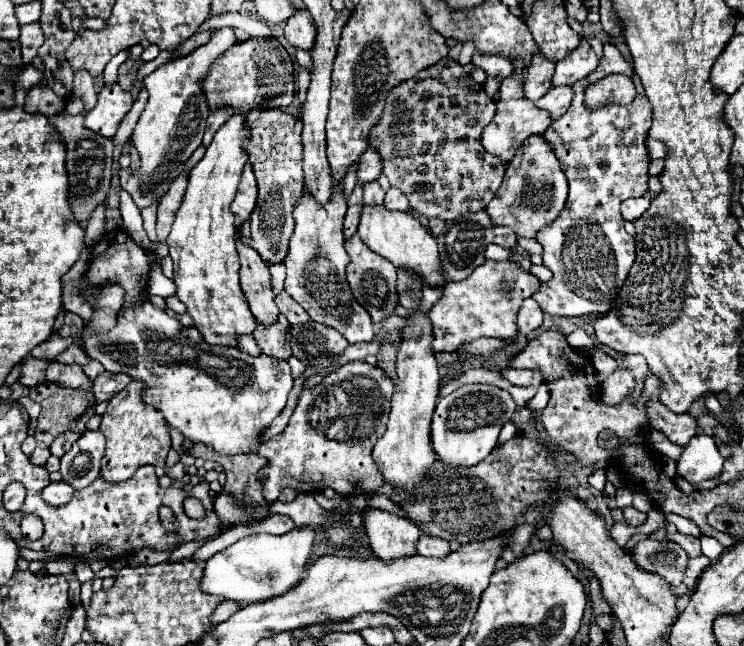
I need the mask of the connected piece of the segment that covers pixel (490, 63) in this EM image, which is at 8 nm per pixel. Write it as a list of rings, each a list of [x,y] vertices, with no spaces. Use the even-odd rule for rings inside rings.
[[[475,53],[473,55],[473,61],[471,61],[475,67],[481,67],[487,75],[487,79],[495,79],[499,77],[501,81],[507,79],[507,77],[513,77],[515,75],[515,67],[511,61],[499,57],[499,55],[485,55],[485,53]]]

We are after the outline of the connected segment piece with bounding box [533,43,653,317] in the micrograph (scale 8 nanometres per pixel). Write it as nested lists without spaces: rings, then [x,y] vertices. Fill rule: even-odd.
[[[605,43],[603,59],[599,63],[597,73],[589,73],[583,81],[573,85],[575,97],[569,111],[553,121],[543,135],[553,145],[569,181],[565,209],[553,223],[537,233],[537,241],[543,245],[543,265],[553,271],[553,279],[543,283],[533,299],[547,315],[605,315],[615,303],[615,297],[619,295],[619,289],[635,261],[635,241],[623,229],[619,203],[627,197],[641,197],[647,191],[649,157],[645,137],[651,127],[653,113],[639,77],[617,47]],[[613,73],[623,73],[633,79],[637,85],[637,99],[625,107],[611,105],[599,111],[585,109],[585,87]]]

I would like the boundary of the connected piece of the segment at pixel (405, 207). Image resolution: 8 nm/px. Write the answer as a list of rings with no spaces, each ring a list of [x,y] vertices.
[[[389,189],[387,195],[385,195],[385,207],[389,211],[403,211],[407,213],[409,211],[409,203],[407,203],[407,197],[403,197],[399,193],[399,189]]]

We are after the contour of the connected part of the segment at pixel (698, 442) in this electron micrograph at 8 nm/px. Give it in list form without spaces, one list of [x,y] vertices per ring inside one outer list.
[[[695,435],[683,449],[683,455],[677,461],[677,473],[691,483],[717,479],[723,469],[721,453],[715,445],[715,439],[709,435]]]

